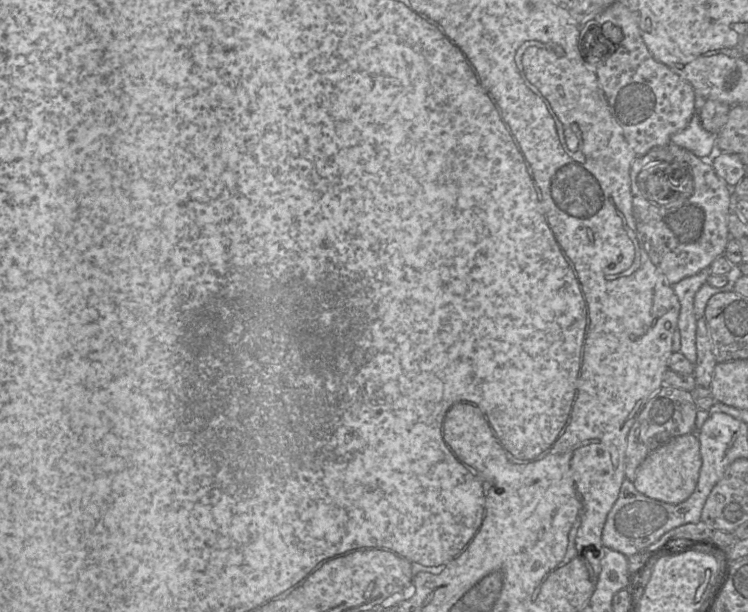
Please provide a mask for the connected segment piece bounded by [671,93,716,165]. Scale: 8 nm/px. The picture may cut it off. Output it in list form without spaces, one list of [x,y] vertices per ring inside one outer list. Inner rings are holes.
[[[695,93],[693,116],[686,128],[672,135],[671,144],[689,150],[712,165],[716,152],[716,135],[706,131],[700,122],[700,110],[705,100],[700,93]]]

